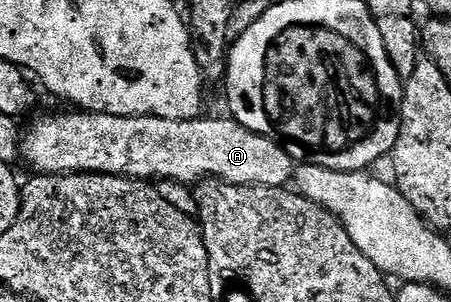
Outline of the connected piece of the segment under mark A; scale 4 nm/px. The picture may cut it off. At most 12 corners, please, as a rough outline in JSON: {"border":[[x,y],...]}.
{"border":[[56,113],[37,174],[287,186],[292,156],[231,119]]}

